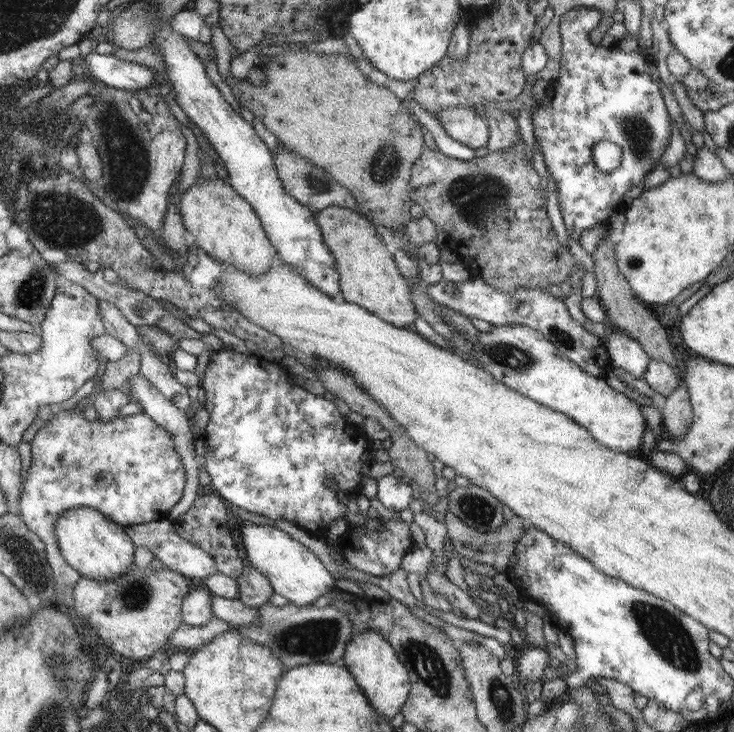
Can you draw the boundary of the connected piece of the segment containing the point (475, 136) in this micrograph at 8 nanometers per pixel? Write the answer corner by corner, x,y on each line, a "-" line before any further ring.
443,108
439,112
438,120
444,130
465,147
477,149
488,146
490,124
474,108

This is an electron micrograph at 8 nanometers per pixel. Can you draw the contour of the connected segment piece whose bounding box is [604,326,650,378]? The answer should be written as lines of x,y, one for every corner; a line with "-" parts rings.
608,326
604,345
608,349
613,369
621,368
634,378
644,377
650,358
636,341
626,333

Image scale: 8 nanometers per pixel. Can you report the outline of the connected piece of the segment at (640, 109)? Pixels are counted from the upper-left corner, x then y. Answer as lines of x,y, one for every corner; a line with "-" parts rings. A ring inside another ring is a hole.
574,8
559,18
560,36
562,37
562,57
560,58
559,76
551,81
554,94
550,103
538,104
532,110
530,122
534,127
536,144
542,151
547,171
551,172
556,185
558,206
563,216
568,235
579,241
580,234
602,222
608,222
610,214
622,204
624,192
638,186
642,176
656,169
656,162
670,144
670,116
658,84
658,70
650,64
647,56
634,44
607,48
599,44
591,31
598,27
602,13
600,10
-
601,140
609,140
621,146
621,165
616,170
604,172
593,161
592,147

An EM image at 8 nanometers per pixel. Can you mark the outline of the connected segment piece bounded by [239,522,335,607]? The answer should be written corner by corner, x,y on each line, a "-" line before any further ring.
244,522
239,530
248,562
270,581
276,593
287,598
290,603
308,607
317,598
333,590
335,580
330,576
319,556
301,541
294,540
289,533
274,525
252,522

